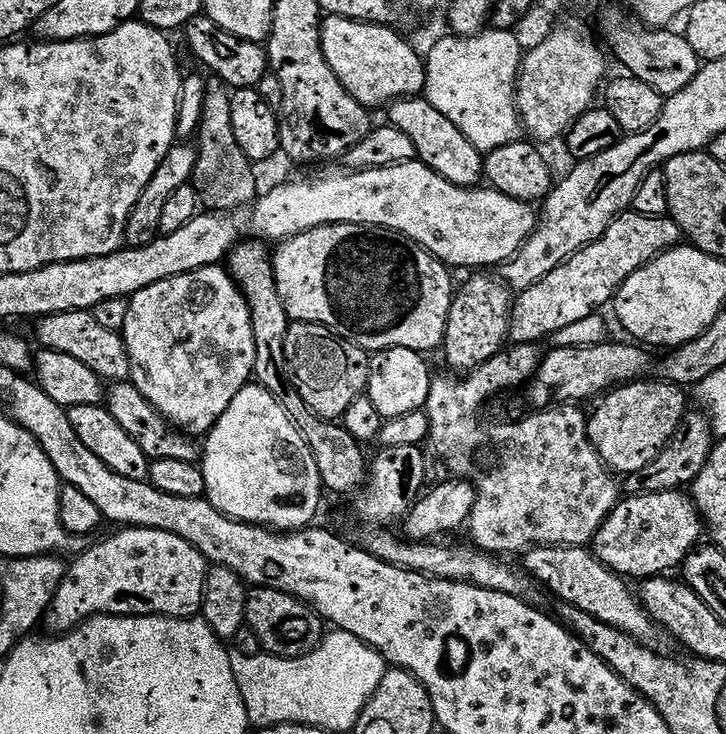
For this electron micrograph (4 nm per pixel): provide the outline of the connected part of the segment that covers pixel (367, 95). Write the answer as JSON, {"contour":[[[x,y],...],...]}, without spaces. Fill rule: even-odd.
{"contour":[[[347,14],[336,15],[340,16],[325,15],[323,17],[320,26],[320,49],[330,66],[330,70],[334,70],[334,74],[342,82],[344,89],[363,108],[375,110],[375,108],[382,107],[381,109],[383,109],[401,98],[416,98],[423,93],[425,61],[420,52],[412,56],[416,50],[415,47],[411,52],[408,52],[409,48],[413,46],[412,44],[404,48],[408,40],[395,27],[368,24],[364,20],[354,20]]]}

